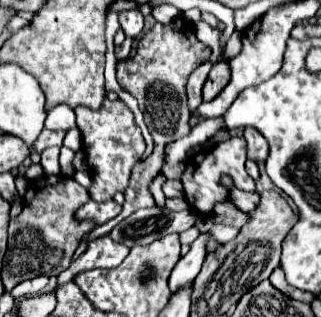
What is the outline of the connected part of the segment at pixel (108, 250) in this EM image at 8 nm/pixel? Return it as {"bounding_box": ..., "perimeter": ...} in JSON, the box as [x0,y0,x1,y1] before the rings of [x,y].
{"bounding_box":[59,236,129,284],"perimeter":[[[101,236],[93,242],[89,242],[87,250],[71,262],[71,266],[59,276],[59,282],[61,284],[67,284],[71,282],[77,274],[85,272],[85,270],[91,270],[91,268],[115,268],[123,262],[123,258],[129,254],[129,248],[123,246],[123,244],[117,244],[113,242],[109,236]]]}

